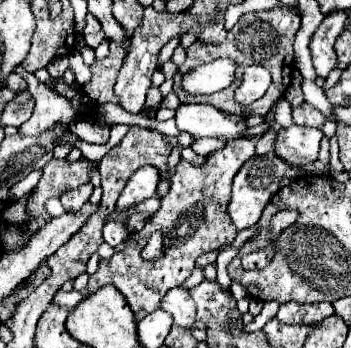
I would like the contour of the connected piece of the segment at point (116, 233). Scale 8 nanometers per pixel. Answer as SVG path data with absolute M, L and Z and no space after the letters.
M111 220L111 222L107 222L107 224L103 226L103 240L105 240L109 246L113 246L113 248L115 248L117 244L121 244L127 236L129 236L129 232L127 232L127 228L125 228L123 222Z

